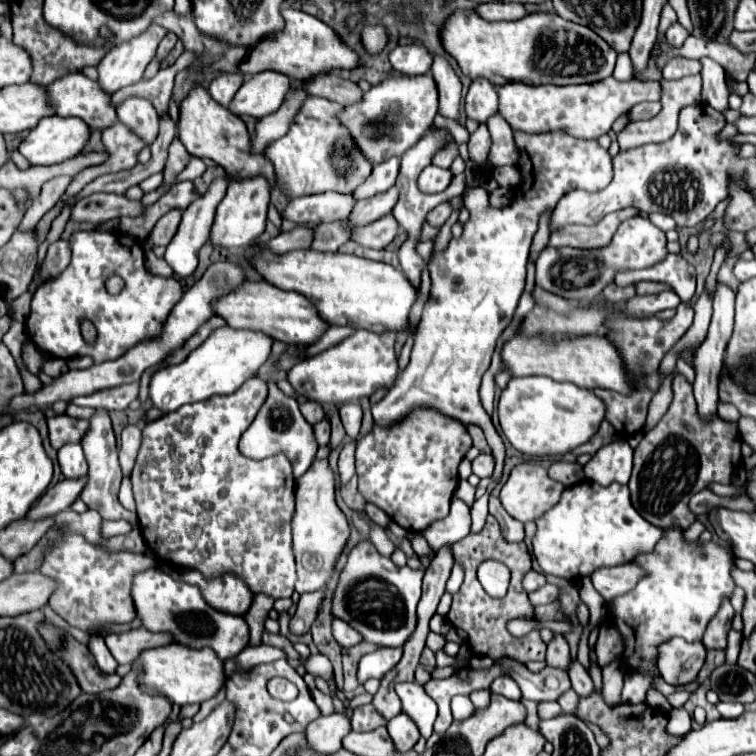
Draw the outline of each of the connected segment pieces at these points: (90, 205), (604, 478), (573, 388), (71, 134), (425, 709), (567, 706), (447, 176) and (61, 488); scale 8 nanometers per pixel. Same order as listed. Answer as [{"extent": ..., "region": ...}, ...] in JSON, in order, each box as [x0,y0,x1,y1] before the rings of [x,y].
[{"extent":[70,194,142,224],"region":[[[90,194],[80,198],[70,214],[72,222],[92,222],[100,224],[118,216],[138,216],[142,212],[140,202],[132,202],[126,196],[116,194]]]},{"extent":[584,440,632,486],"region":[[[616,440],[600,448],[590,462],[584,466],[588,480],[598,482],[600,486],[610,486],[614,482],[628,484],[632,472],[632,448],[626,440]]]},{"extent":[498,376,606,456],"region":[[[548,376],[512,378],[502,390],[498,418],[504,436],[526,456],[556,456],[572,452],[578,444],[588,442],[606,416],[604,402],[586,388],[570,382],[556,382]]]},{"extent":[18,116,90,166],"region":[[[50,116],[28,132],[18,150],[30,164],[50,166],[78,156],[88,138],[90,128],[82,118]]]},{"extent":[394,682,438,738],"region":[[[400,682],[394,686],[394,690],[402,700],[404,712],[410,714],[410,718],[418,724],[420,734],[424,738],[430,738],[438,708],[436,708],[434,700],[426,694],[424,686],[418,682]]]},{"extent":[560,690,578,714],"region":[[[570,690],[570,692],[566,692],[560,700],[560,706],[562,706],[562,712],[566,712],[566,714],[576,714],[576,710],[578,710],[578,696]]]},{"extent":[418,164,452,194],"region":[[[430,164],[428,168],[422,170],[422,174],[418,178],[418,186],[420,186],[422,192],[436,194],[436,192],[446,190],[450,180],[452,180],[452,172],[450,170],[444,170],[444,168],[438,168],[438,166]]]},{"extent":[26,478,86,520],"region":[[[86,478],[60,480],[56,486],[52,486],[50,490],[46,490],[46,494],[38,500],[36,506],[32,506],[28,510],[26,518],[30,518],[30,520],[42,520],[42,518],[56,516],[58,512],[70,508],[70,504],[80,496],[84,484],[86,484]]]}]

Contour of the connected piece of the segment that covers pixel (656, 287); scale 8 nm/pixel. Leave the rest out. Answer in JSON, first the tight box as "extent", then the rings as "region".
{"extent":[636,282,672,294],"region":[[[638,282],[636,288],[638,288],[638,294],[656,294],[662,290],[672,290],[668,284],[656,284],[656,282]]]}

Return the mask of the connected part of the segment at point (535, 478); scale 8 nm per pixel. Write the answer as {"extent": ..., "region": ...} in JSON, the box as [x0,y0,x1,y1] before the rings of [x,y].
{"extent":[500,462,564,522],"region":[[[522,462],[512,468],[508,482],[502,486],[500,500],[510,516],[520,522],[532,522],[558,504],[564,488],[562,482],[548,476],[544,466]]]}

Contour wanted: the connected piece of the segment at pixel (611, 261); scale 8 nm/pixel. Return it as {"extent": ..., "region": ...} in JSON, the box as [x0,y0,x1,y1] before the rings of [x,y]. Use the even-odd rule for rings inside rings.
{"extent":[536,216,666,300],"region":[[[636,216],[624,220],[610,246],[604,248],[552,248],[546,246],[536,260],[536,284],[548,292],[556,292],[558,296],[566,296],[570,300],[594,300],[602,294],[604,286],[614,282],[614,276],[618,272],[626,270],[642,270],[650,268],[666,258],[666,236],[660,228],[656,228],[648,218]]]}

